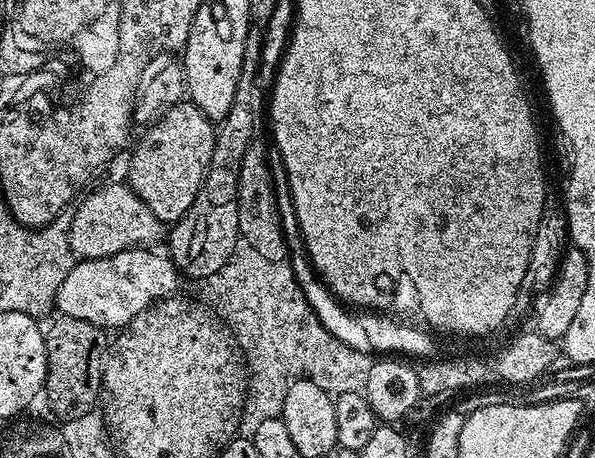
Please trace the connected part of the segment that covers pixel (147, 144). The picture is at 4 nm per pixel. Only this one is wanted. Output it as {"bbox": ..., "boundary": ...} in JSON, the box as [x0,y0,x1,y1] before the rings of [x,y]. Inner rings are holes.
{"bbox":[128,99,216,223],"boundary":[[[183,99],[147,129],[150,130],[138,142],[133,142],[128,184],[163,223],[173,223],[186,214],[202,190],[202,180],[210,168],[214,150],[216,125],[193,101]]]}

